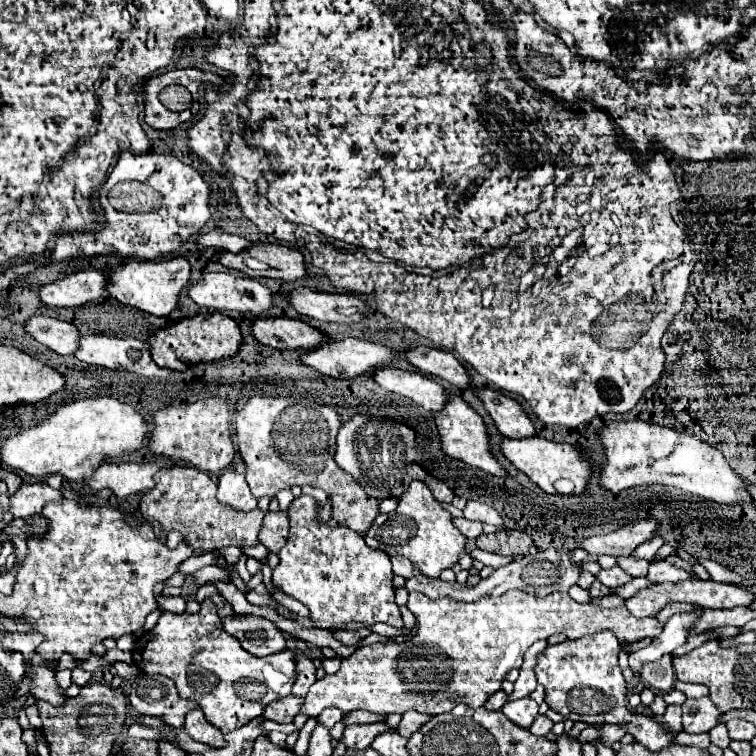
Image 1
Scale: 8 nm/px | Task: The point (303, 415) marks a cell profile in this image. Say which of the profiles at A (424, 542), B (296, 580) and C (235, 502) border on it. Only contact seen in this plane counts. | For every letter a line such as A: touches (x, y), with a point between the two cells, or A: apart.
A: touches (371, 525)
B: touches (346, 526)
C: touches (249, 487)

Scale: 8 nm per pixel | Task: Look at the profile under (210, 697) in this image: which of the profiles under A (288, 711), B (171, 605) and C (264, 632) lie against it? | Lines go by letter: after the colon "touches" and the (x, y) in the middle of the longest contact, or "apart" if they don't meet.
A: touches (273, 701)
B: touches (173, 612)
C: touches (243, 647)

